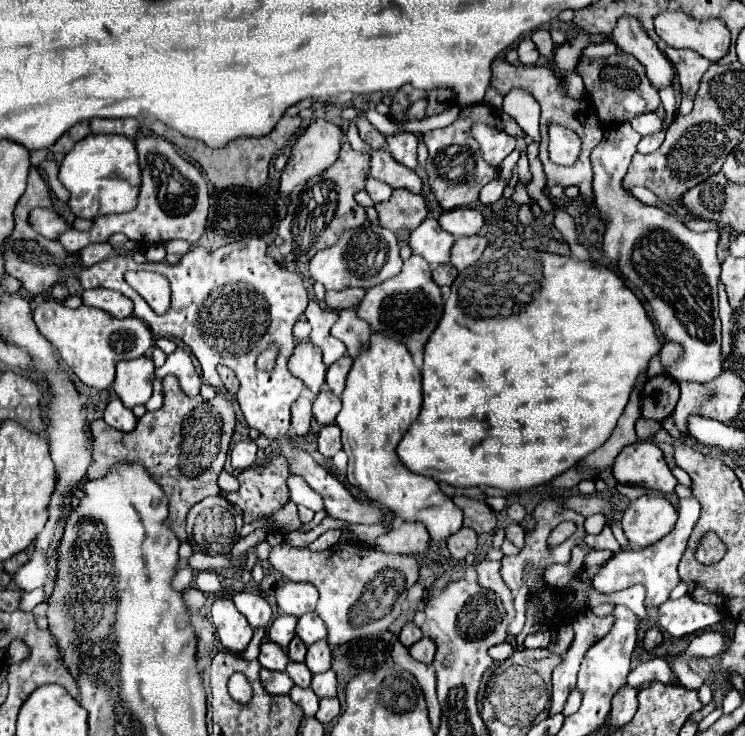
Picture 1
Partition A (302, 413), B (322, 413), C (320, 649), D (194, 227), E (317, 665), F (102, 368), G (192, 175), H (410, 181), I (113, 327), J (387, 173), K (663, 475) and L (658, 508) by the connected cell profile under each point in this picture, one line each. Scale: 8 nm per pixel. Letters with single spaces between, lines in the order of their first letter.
A
B
C E
D G
F I
H J
K
L

